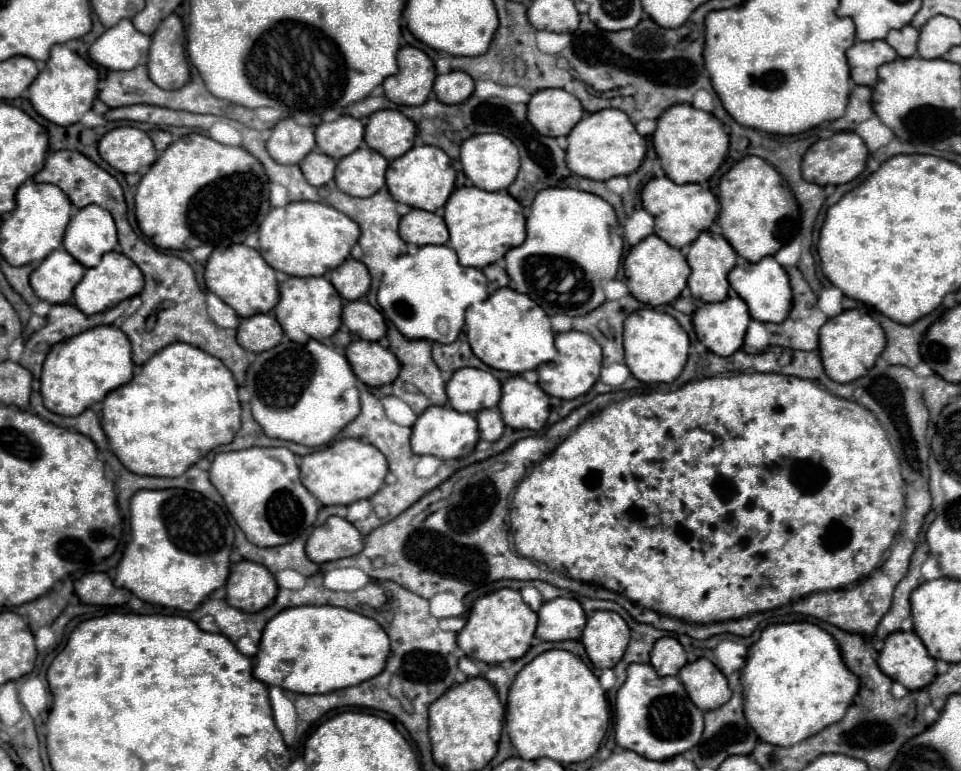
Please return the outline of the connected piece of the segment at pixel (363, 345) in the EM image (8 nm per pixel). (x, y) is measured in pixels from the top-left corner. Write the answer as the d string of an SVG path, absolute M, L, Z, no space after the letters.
M356 339L346 347L346 359L352 365L354 375L368 387L390 385L400 373L398 359L380 343Z

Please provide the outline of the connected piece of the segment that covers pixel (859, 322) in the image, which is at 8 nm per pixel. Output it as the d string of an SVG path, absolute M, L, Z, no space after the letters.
M856 309L844 311L824 323L820 329L820 357L826 375L836 383L850 383L864 377L876 363L878 355L884 351L886 335L882 327L868 315Z

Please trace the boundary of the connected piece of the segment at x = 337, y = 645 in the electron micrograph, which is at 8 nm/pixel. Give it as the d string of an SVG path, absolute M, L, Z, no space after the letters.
M332 605L290 607L288 611L280 611L280 615L272 617L264 627L254 665L254 677L266 683L268 687L280 687L302 695L318 695L318 693L338 691L340 687L354 687L356 683L372 679L372 675L380 675L380 671L384 671L384 663L388 661L390 653L392 651L386 631L378 625L378 621L370 617Z

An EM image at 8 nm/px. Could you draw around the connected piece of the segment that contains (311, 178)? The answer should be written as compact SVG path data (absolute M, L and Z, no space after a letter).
M308 153L302 163L300 163L300 169L306 177L306 181L314 187L322 187L326 185L328 181L334 179L334 169L336 169L336 161L324 153Z

